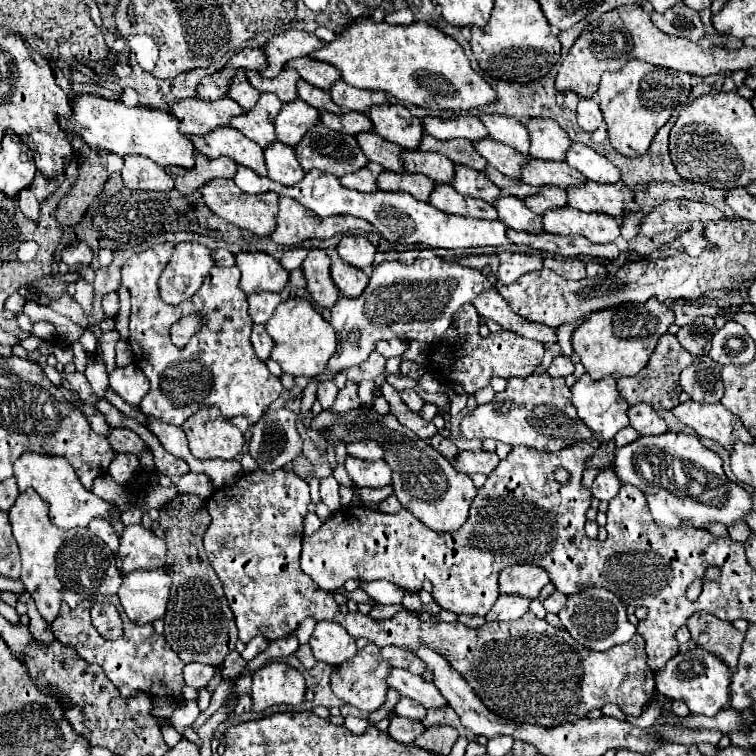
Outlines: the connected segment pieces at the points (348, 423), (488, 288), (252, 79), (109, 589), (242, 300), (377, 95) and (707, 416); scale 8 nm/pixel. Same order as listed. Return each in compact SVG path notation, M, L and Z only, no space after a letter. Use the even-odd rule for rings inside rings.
M353 409L353 411L347 411L343 415L333 415L329 411L321 411L321 415L317 415L311 423L323 439L329 439L329 441L343 441L343 443L353 443L353 441L361 441L361 439L375 439L375 441L381 441L383 447L385 447L385 461L389 463L391 471L393 471L393 489L395 489L395 495L397 499L401 501L401 505L405 509L409 509L417 519L421 519L429 529L437 531L437 533L447 533L447 531L457 531L465 521L467 521L467 515L469 515L469 505L477 493L471 477L463 475L463 473L457 473L455 467L451 465L449 459L445 459L439 451L435 451L427 441L419 439L413 431L409 431L407 427L403 427L393 415L387 415L387 417L381 417L377 415L373 409L371 411L363 411L363 409Z
M423 249L421 255L413 261L413 265L403 265L399 261L379 263L363 295L355 299L337 299L329 319L329 325L337 333L337 353L331 357L327 369L339 373L345 367L363 363L375 349L375 343L383 339L403 337L409 341L417 339L425 343L439 341L451 325L455 311L465 303L475 305L479 315L497 321L507 331L531 337L543 345L557 343L555 329L523 321L519 315L511 313L509 305L503 301L499 291L487 281L483 273L453 261L445 261L435 255L435 249Z
M283 69L277 77L267 79L261 77L257 71L247 71L249 83L261 91L261 93L275 93L283 103L291 103L297 99L297 87L295 83L299 81L299 73L295 73L293 69Z
M37 491L19 493L15 505L9 511L13 525L13 537L21 553L21 581L33 597L37 611L45 621L53 621L59 615L61 601L67 601L71 609L79 601L91 599L93 595L115 595L121 585L121 573L115 567L115 553L105 541L89 533L89 529L59 529L47 515L47 503Z
M171 243L155 245L143 253L127 259L123 267L123 285L131 293L131 317L129 317L129 347L133 351L135 365L147 375L151 391L141 401L141 411L153 415L169 425L183 425L193 413L203 407L217 405L221 413L231 419L237 415L247 417L251 423L259 421L259 415L279 397L283 385L273 377L265 363L261 363L251 347L249 335L253 321L247 313L247 297L239 289L239 269L213 267L201 289L179 305L167 305L159 297L157 279L165 269L171 253ZM191 313L205 317L203 329L191 337L185 347L175 347L169 339L171 325Z
M339 81L331 87L331 97L333 101L343 107L345 111L361 111L369 113L371 107L379 107L389 103L389 97L383 95L383 91L367 91L367 89L357 89L347 85L345 81Z
M695 401L679 403L671 409L671 413L691 427L699 437L717 441L721 447L731 451L735 441L752 444L755 439L743 427L741 419L735 419L731 411L727 411L721 403L715 405L699 405Z

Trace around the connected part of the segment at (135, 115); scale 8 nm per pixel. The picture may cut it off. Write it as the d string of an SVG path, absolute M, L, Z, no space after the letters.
M79 95L73 101L71 119L63 121L61 125L69 135L79 133L91 149L111 151L121 157L143 155L161 167L195 165L195 147L191 139L181 135L179 121L171 113L165 113L159 109L125 107L121 101L109 101L109 99L101 99L95 95Z

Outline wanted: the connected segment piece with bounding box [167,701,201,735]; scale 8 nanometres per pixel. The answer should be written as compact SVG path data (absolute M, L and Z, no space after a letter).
M181 701L179 707L173 711L173 715L167 719L167 723L169 723L177 733L183 735L183 731L193 725L193 721L199 717L199 713L201 713L201 711L199 711L199 707L197 707L195 701Z

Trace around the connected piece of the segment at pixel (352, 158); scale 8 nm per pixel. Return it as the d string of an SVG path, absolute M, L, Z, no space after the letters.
M323 125L313 127L295 147L295 153L305 171L319 169L337 177L355 173L369 163L353 135L333 137L331 129Z

